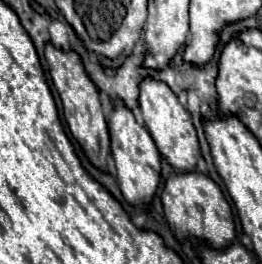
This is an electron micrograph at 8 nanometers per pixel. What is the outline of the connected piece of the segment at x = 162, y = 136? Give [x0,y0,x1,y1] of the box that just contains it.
[139,77,201,171]

